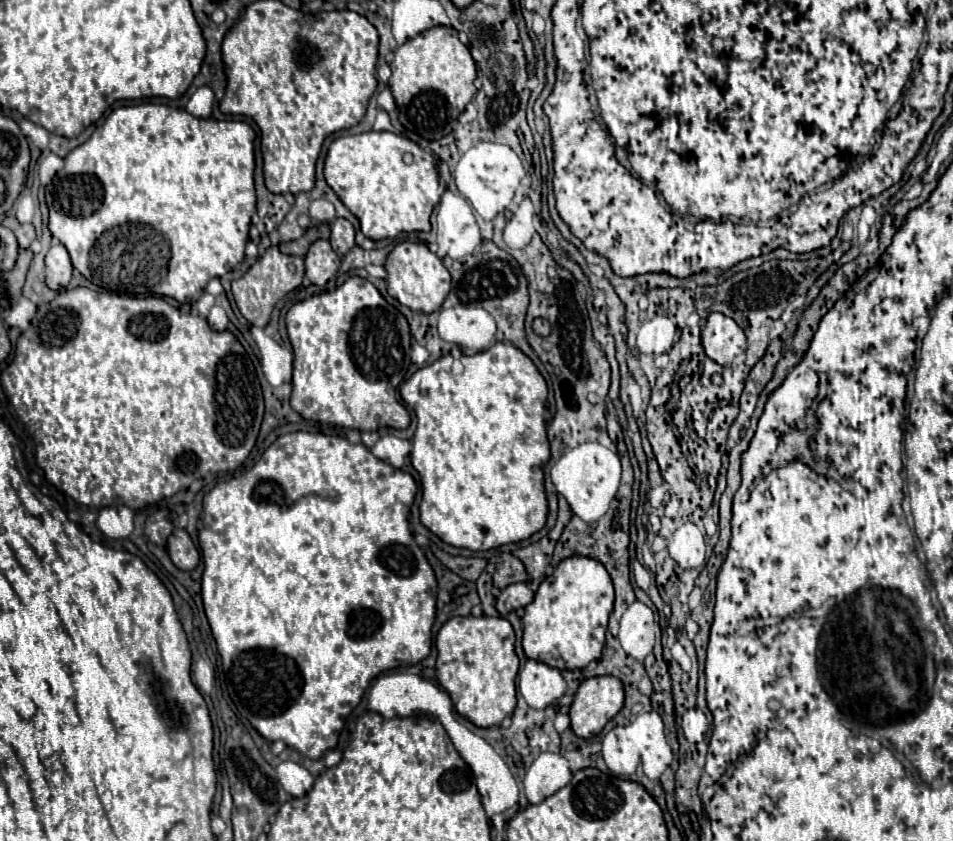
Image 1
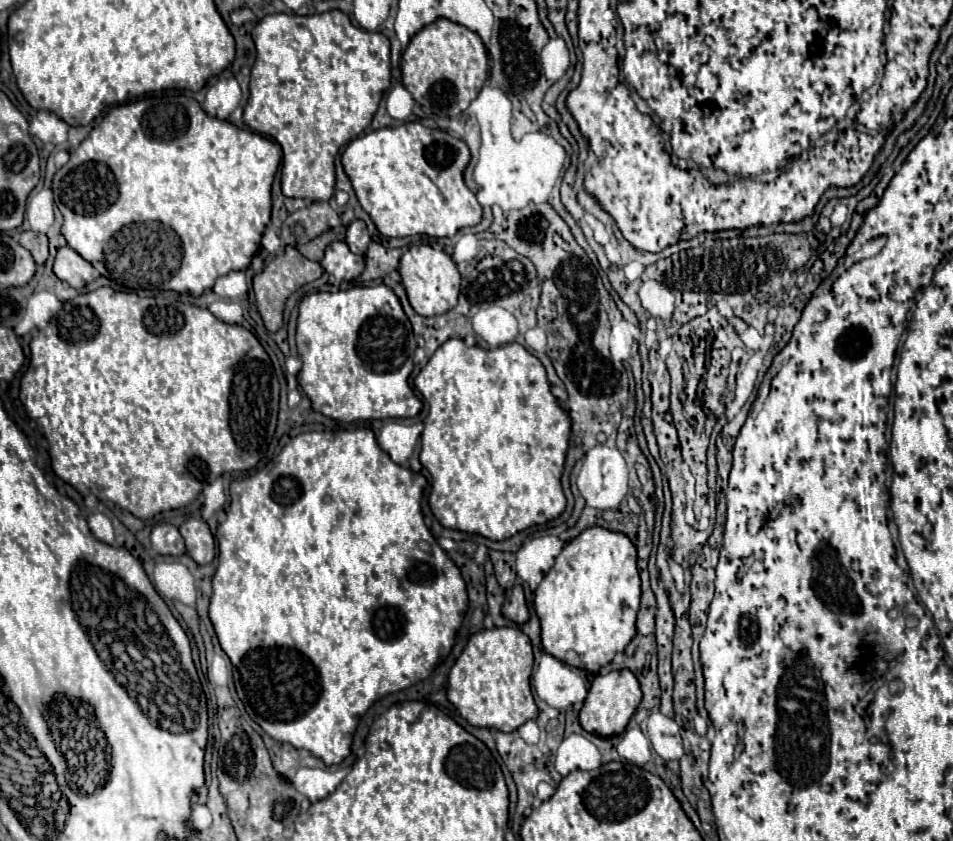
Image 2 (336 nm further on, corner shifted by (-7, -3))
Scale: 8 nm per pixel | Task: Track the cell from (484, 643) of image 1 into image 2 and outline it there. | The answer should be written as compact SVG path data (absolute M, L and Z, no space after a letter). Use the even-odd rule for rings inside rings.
M494 627L490 631L482 631L474 635L464 653L458 657L456 665L450 669L448 677L448 699L460 711L460 715L474 727L488 727L498 731L516 731L530 719L538 717L538 707L532 697L530 689L530 675L532 675L532 645L528 635L524 635L516 627Z

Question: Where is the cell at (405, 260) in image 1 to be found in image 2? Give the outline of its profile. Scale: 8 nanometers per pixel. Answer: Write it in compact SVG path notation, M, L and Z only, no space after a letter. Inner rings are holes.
M430 245L410 247L402 255L398 271L402 275L402 285L408 293L408 301L418 315L434 317L456 307L458 291L460 291L460 273L448 253L436 251Z

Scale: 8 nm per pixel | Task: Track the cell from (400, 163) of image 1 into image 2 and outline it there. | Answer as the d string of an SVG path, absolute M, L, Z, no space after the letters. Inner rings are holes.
M406 121L398 127L384 127L384 129L376 129L368 135L360 135L356 137L354 141L348 143L344 155L342 155L342 165L344 165L344 171L346 175L350 177L350 183L356 191L356 197L362 205L362 209L372 217L372 221L376 223L378 231L384 235L384 237L410 237L410 235L430 235L430 237L454 237L460 229L464 227L472 227L472 225L478 225L482 221L482 205L478 203L476 199L476 193L472 193L468 189L468 185L464 183L464 169L470 161L470 151L468 151L468 145L466 145L460 139L454 139L450 133L438 133L436 129L430 129L430 127L424 127L420 121Z

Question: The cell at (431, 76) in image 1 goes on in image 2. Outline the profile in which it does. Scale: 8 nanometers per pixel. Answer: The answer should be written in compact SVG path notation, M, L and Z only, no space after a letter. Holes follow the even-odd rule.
M444 17L420 29L402 53L402 85L432 117L458 117L480 93L488 75L488 53L478 33Z

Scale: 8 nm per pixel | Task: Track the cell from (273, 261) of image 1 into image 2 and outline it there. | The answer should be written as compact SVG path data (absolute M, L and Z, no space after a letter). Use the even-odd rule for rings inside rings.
M286 247L282 255L278 255L272 263L266 265L266 269L262 273L258 273L254 277L254 293L256 293L256 305L258 305L258 313L266 325L268 331L278 331L282 327L282 311L284 311L284 303L286 299L302 285L318 279L322 275L322 267L316 261L306 259L304 255L300 255L300 251L296 247Z

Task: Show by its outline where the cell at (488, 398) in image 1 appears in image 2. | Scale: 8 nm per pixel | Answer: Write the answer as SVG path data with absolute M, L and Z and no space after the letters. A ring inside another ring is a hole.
M462 339L444 341L414 379L416 389L430 405L420 435L420 463L432 475L430 509L448 527L478 533L492 541L502 541L518 531L556 519L564 507L560 477L568 453L572 419L550 393L546 369L520 343L496 349L468 347Z

